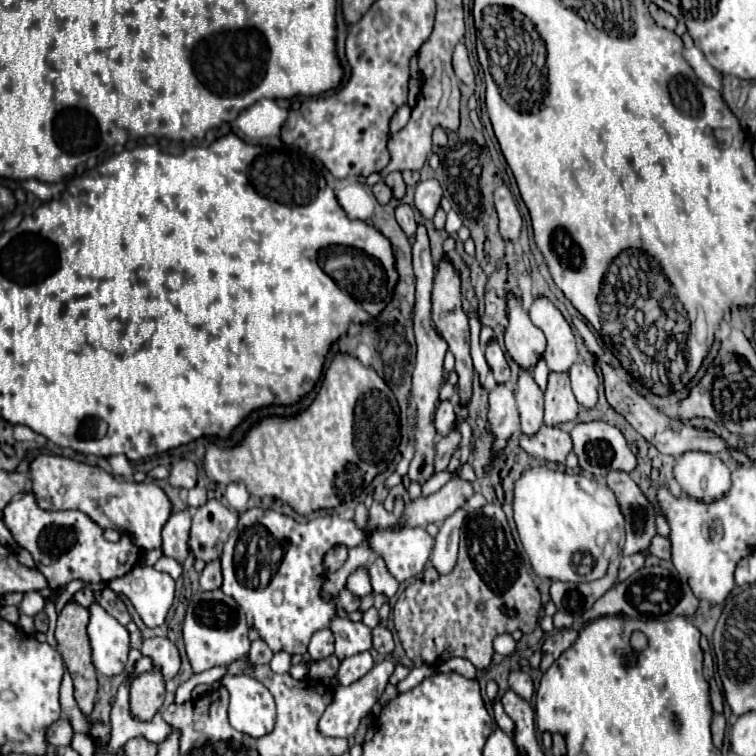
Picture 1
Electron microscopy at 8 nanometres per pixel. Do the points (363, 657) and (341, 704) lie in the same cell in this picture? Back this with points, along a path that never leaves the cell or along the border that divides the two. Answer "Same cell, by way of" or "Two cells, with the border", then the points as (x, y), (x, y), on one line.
Two cells, with the border (340, 685), (350, 686), (350, 684), (354, 684), (354, 682), (357, 682), (358, 680), (360, 680), (360, 678), (363, 678), (374, 667), (375, 664)

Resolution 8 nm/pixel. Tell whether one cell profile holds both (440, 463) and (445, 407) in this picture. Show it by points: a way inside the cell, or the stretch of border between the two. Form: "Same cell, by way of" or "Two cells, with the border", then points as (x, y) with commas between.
Two cells, with the border (438, 437), (448, 436), (448, 434), (450, 434), (450, 432), (452, 432), (454, 428)

